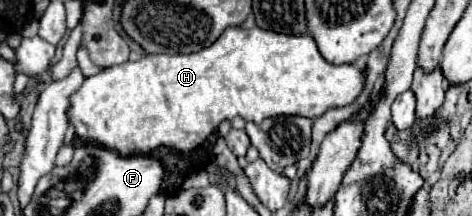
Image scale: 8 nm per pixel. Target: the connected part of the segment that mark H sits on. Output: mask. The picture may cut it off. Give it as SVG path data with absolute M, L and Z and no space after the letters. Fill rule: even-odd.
M229 27L207 49L191 55L143 55L139 61L127 61L123 65L107 67L101 73L87 77L79 91L71 95L67 109L69 123L75 127L75 135L91 145L101 145L123 157L147 155L157 147L167 147L175 153L191 153L219 123L233 117L261 123L275 115L301 115L319 117L327 109L349 105L363 89L363 69L357 65L331 65L327 63L311 35L285 37L281 33L269 33L263 29Z

